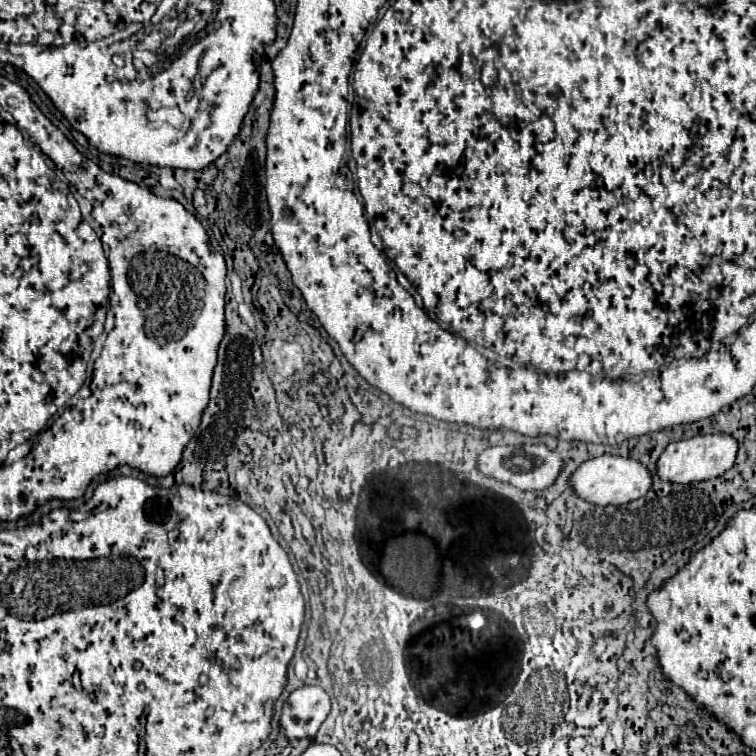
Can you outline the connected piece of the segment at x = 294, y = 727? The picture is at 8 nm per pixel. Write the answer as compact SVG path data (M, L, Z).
M320 686L296 688L282 708L282 730L288 738L314 736L330 712L330 696Z

